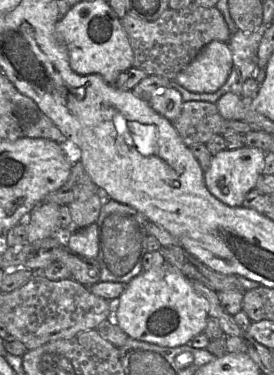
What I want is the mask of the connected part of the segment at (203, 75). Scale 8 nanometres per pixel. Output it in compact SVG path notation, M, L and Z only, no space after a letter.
M213 40L174 80L188 91L211 93L225 84L232 66L233 58L228 44Z

